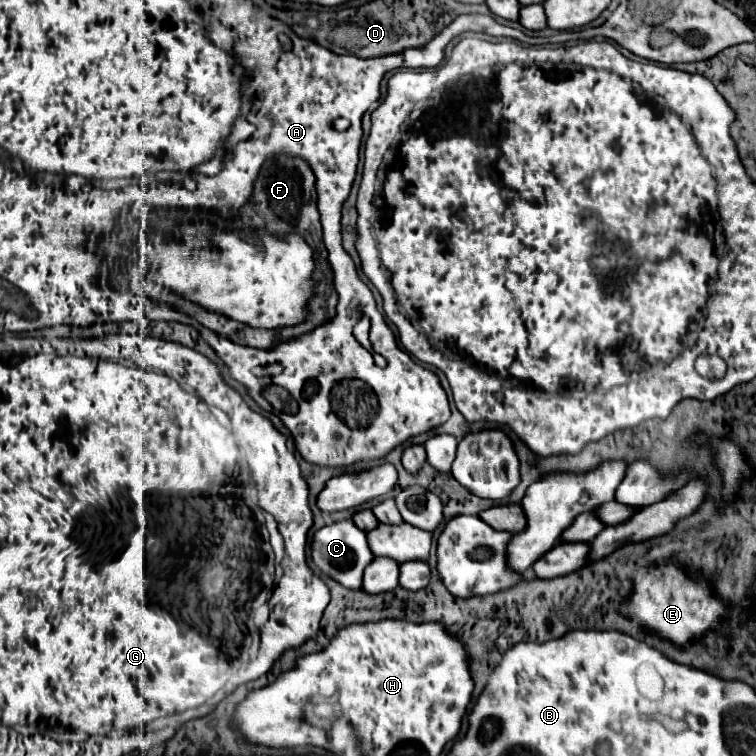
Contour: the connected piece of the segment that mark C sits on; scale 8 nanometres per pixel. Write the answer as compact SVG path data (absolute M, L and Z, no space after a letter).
M343 520L343 522L327 524L327 526L323 526L321 530L317 530L317 532L313 534L311 558L313 558L315 566L317 566L325 576L333 578L335 582L339 582L341 586L345 586L345 588L349 588L349 590L357 590L357 588L361 588L363 570L365 570L365 566L373 560L373 554L369 552L365 532L361 532L351 520Z

